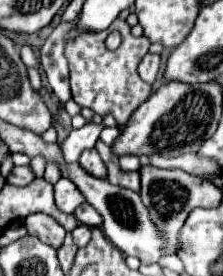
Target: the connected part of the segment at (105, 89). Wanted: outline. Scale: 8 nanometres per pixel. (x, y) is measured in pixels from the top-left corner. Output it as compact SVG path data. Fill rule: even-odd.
M116 19L110 29L104 33L84 33L76 41L66 45L66 59L68 59L68 69L70 69L70 87L72 87L72 99L80 107L88 107L98 115L112 113L118 121L120 127L124 127L130 119L130 115L136 111L136 107L148 99L152 87L140 79L136 67L140 59L148 53L150 41L142 37L134 37L130 33L130 25L122 19ZM112 31L122 33L122 45L116 51L108 51L104 41Z

